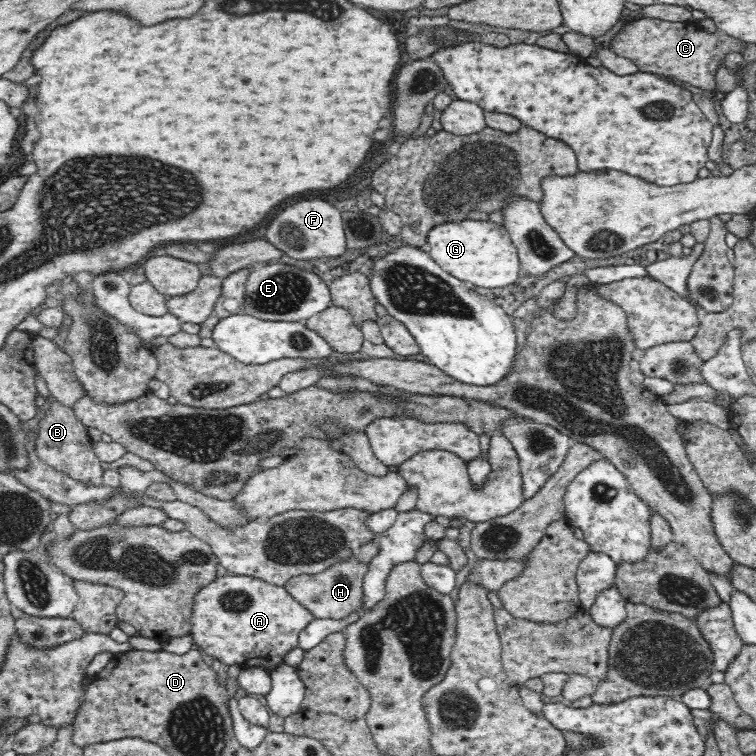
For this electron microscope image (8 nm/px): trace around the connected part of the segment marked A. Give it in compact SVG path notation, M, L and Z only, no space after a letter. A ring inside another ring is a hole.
M228 572L218 575L194 596L189 632L193 644L236 670L275 668L282 663L286 652L297 645L298 632L313 620L311 611L287 591L286 586L276 586L253 576Z

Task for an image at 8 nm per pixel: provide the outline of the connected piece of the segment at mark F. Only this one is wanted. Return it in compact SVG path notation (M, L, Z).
M300 200L280 210L266 226L265 237L284 254L297 259L318 259L322 256L338 256L347 248L340 208L320 200Z

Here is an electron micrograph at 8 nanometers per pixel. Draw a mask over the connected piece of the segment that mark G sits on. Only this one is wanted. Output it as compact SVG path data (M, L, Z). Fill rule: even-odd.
M490 220L441 222L429 230L427 242L430 244L430 256L444 272L480 288L508 286L516 282L522 272L517 248L508 231L503 225Z

